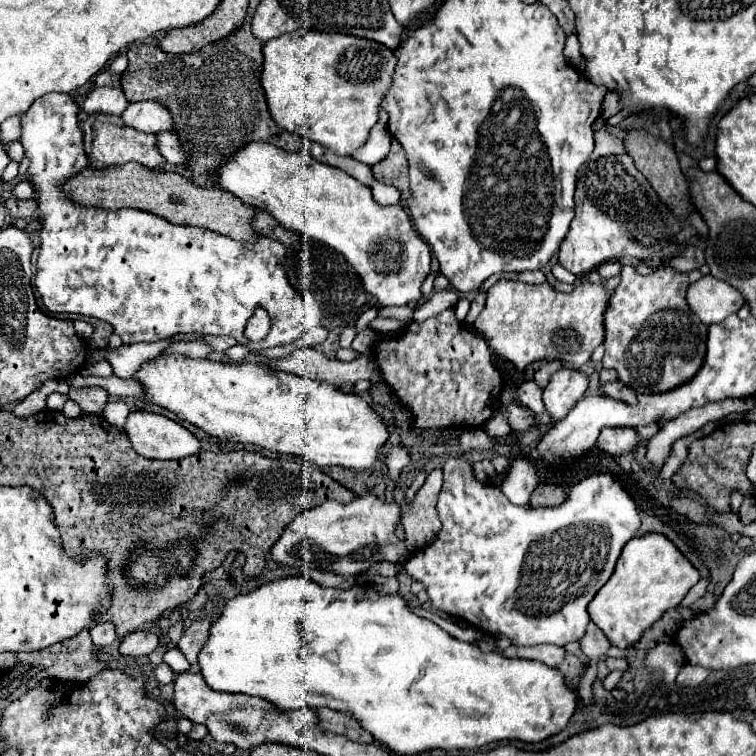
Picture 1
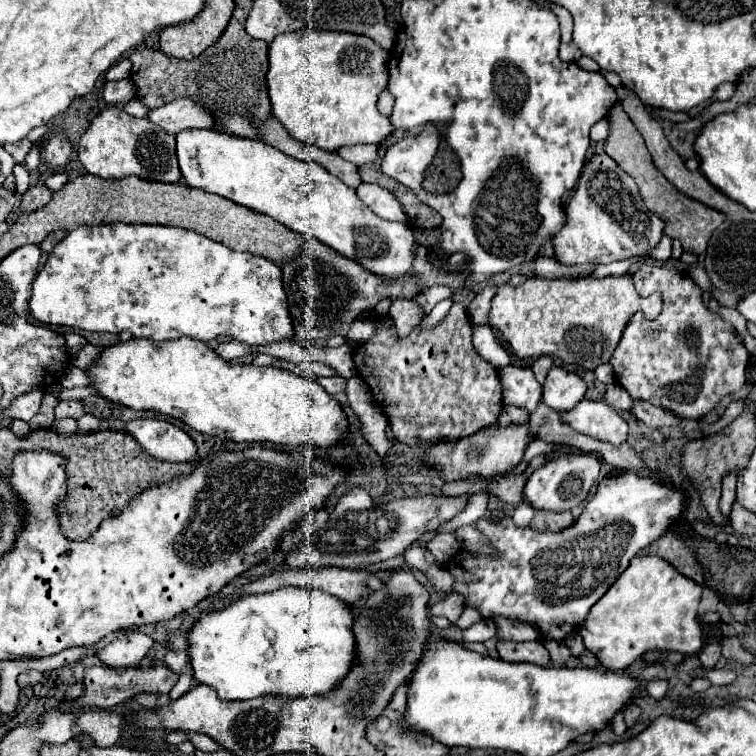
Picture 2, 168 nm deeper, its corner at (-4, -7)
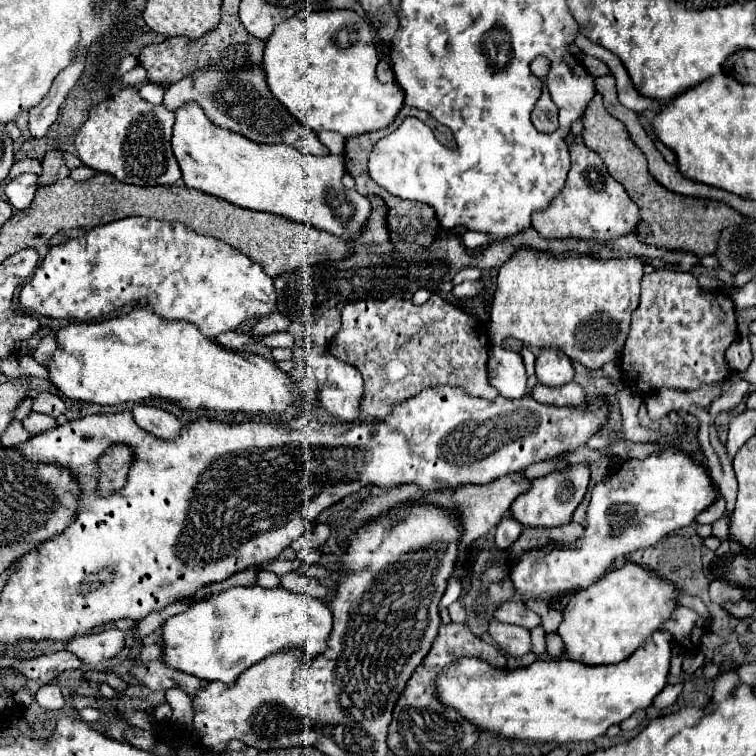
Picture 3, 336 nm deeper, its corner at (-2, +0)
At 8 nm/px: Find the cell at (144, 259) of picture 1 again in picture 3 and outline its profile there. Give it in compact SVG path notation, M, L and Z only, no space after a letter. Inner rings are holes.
M126 217L94 227L86 235L68 239L62 245L50 247L42 265L38 265L32 279L22 287L18 311L90 323L104 321L108 315L130 303L148 305L158 317L168 321L190 321L206 337L214 339L220 333L234 331L246 321L260 321L262 317L274 313L276 289L272 277L264 273L262 265L220 239L200 235L176 221L168 223L144 217Z

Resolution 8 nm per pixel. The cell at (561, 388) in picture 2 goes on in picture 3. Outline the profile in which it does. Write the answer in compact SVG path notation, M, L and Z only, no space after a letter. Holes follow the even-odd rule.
M542 349L536 359L536 377L546 387L562 387L574 379L572 361L558 349Z

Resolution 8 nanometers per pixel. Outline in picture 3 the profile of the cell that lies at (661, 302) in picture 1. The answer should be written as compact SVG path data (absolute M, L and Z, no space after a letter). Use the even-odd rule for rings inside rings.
M666 267L642 277L642 293L632 325L620 353L620 369L628 385L642 395L660 389L690 391L698 385L718 385L730 377L726 349L738 333L732 299L720 293L708 293L698 287L690 273Z

